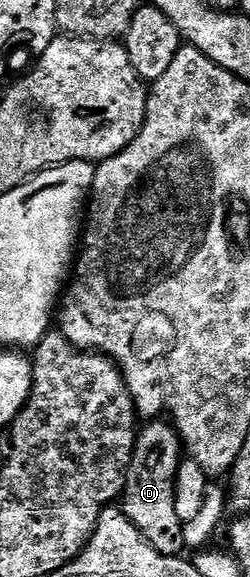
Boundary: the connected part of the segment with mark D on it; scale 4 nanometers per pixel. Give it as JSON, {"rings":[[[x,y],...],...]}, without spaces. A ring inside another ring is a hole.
{"rings":[[[157,418],[137,431],[128,470],[124,473],[124,516],[140,531],[145,542],[163,556],[180,556],[186,548],[183,540],[185,521],[178,518],[178,510],[174,506],[176,472],[181,459],[182,445],[175,428]]]}

